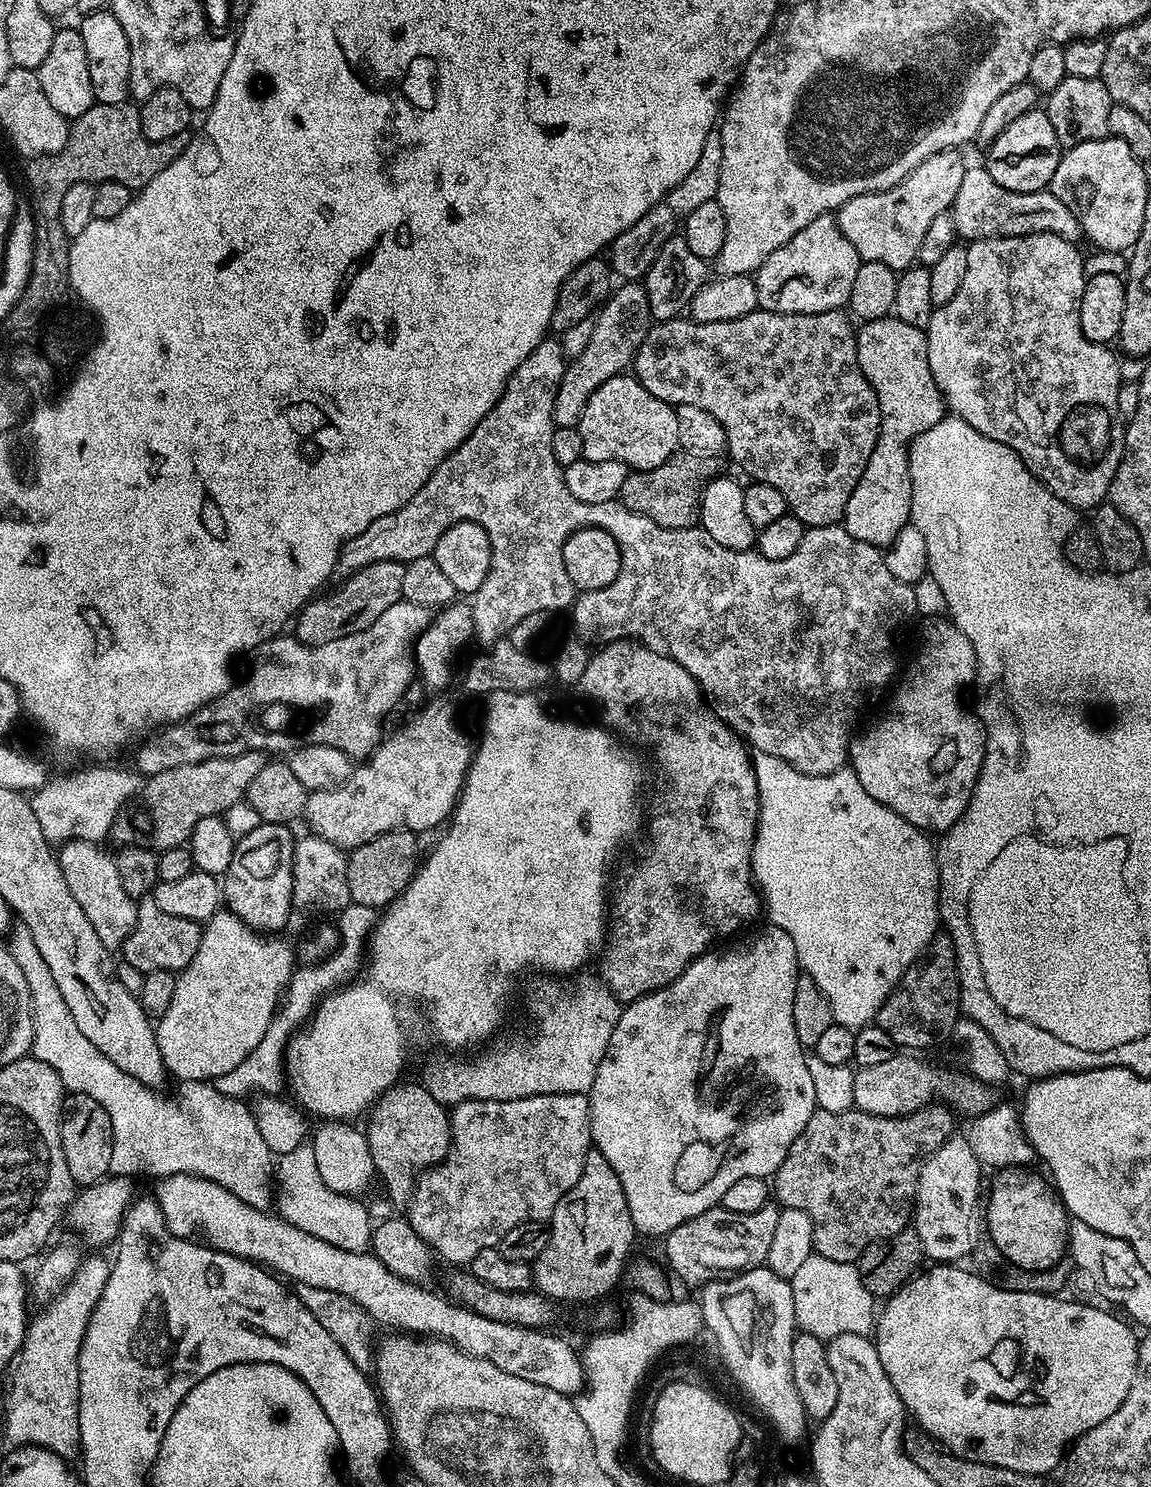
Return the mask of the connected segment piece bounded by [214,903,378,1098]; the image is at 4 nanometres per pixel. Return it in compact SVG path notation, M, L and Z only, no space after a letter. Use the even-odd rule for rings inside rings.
M351 903L340 911L338 914L338 920L340 920L340 924L338 923L339 943L336 945L335 951L327 959L309 963L292 973L292 979L283 993L282 1003L277 1007L275 1016L269 1022L269 1028L262 1035L258 1046L250 1051L244 1061L238 1063L236 1069L230 1070L229 1073L222 1074L214 1080L216 1089L222 1095L244 1098L247 1092L252 1092L255 1088L262 1092L260 1094L280 1094L282 1093L280 1091L285 1091L284 1049L287 1048L290 1037L316 1011L316 1005L323 997L361 971L360 955L362 957L365 955L366 941L369 939L372 929L376 927L377 919L377 909L370 906L358 906Z

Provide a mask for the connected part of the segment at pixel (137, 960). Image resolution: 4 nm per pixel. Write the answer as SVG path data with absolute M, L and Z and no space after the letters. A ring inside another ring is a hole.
M144 898L136 905L136 925L124 940L122 960L123 963L134 966L134 970L145 974L158 970L179 974L190 966L202 936L202 928L197 921L190 918L174 918L174 914L158 910L155 899Z

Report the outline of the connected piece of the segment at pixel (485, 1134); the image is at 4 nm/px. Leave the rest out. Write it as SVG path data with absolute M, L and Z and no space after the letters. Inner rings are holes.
M542 1094L534 1098L518 1098L517 1100L464 1100L455 1105L450 1112L452 1124L452 1147L448 1149L448 1157L440 1164L429 1168L419 1180L412 1191L412 1199L406 1205L406 1219L412 1224L412 1228L432 1247L433 1251L442 1261L449 1260L452 1264L471 1265L474 1254L487 1248L495 1248L500 1239L514 1226L522 1226L522 1222L534 1222L535 1220L551 1221L552 1211L556 1203L570 1191L574 1182L582 1178L582 1166L586 1162L588 1153L593 1147L592 1127L590 1126L590 1110L588 1109L588 1097L585 1094Z

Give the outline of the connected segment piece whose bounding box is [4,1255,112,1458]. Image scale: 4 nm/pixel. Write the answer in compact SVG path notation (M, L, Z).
M85 1255L77 1272L52 1300L45 1303L40 1313L31 1317L24 1341L10 1365L12 1377L8 1380L8 1397L4 1400L4 1436L12 1446L45 1448L63 1458L70 1458L80 1450L80 1427L78 1426L78 1354L90 1314L102 1298L106 1278L110 1278L111 1263L100 1256Z

